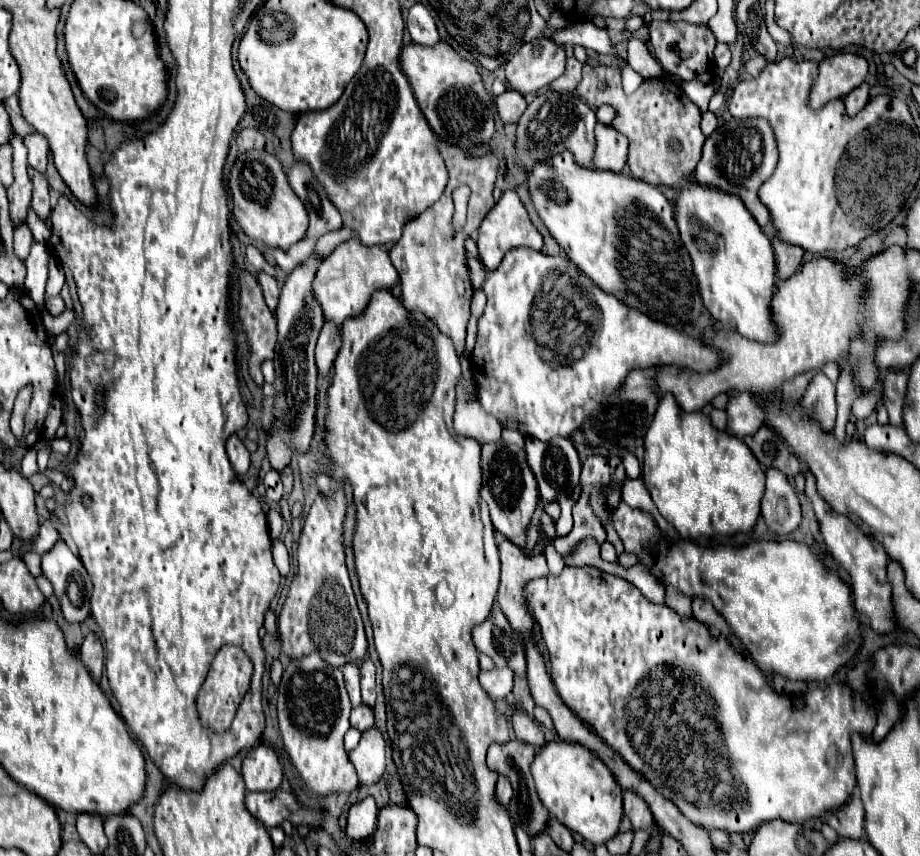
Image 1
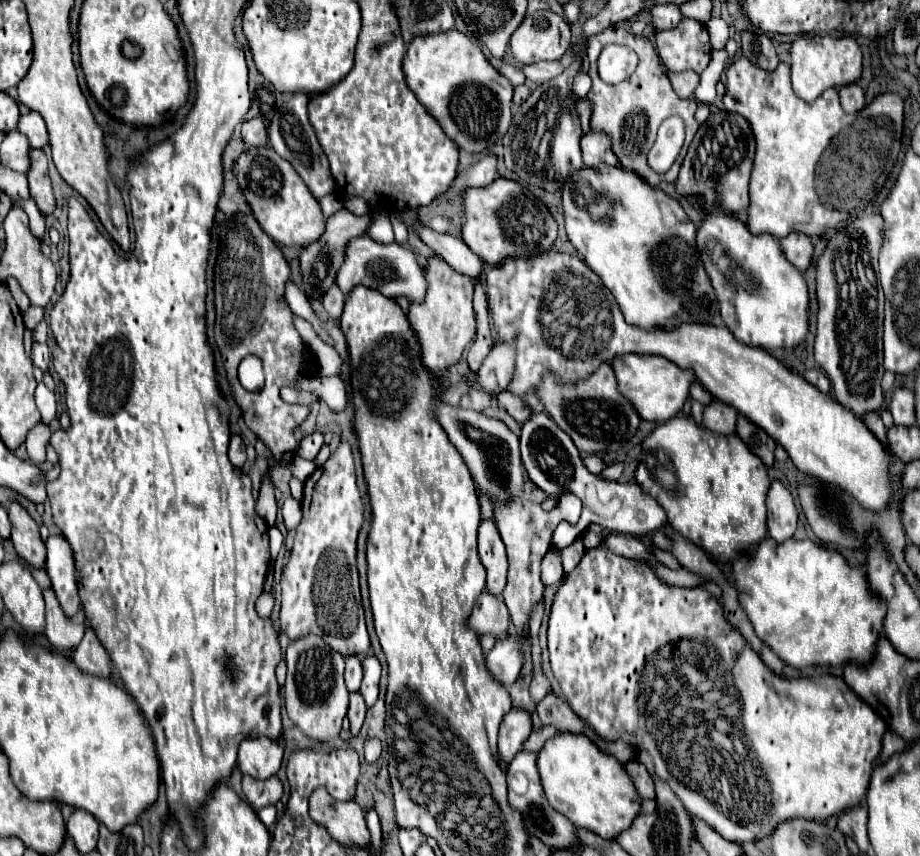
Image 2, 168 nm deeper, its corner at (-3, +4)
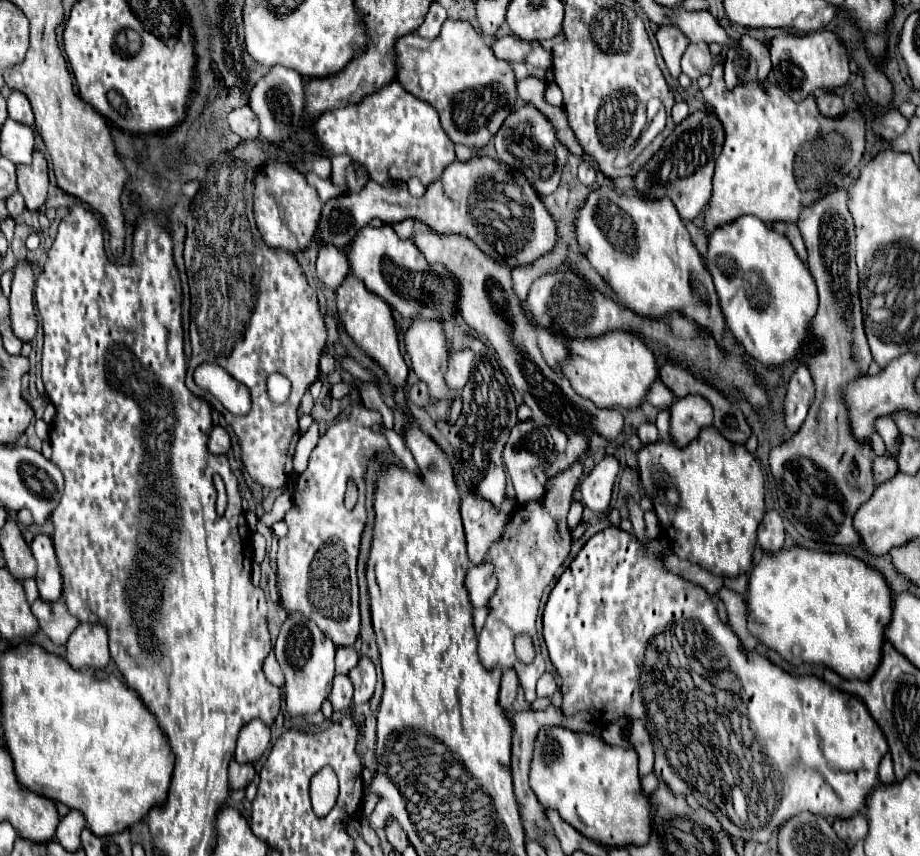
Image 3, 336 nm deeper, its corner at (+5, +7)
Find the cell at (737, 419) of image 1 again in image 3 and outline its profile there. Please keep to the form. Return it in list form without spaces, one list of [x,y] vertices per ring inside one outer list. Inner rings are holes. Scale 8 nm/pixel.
[[[698,395],[682,397],[670,405],[670,439],[676,447],[686,447],[694,441],[700,429],[710,427],[710,403]]]

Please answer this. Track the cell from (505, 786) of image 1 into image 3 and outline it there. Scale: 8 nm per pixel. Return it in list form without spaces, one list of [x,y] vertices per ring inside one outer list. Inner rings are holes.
[[[508,669],[502,673],[502,683],[500,683],[500,703],[506,711],[512,709],[514,697],[518,691],[518,679],[516,679],[516,671]]]

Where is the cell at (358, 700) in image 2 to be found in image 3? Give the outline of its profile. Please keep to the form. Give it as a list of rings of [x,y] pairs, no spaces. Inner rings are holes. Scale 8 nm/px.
[[[336,675],[332,683],[330,701],[336,711],[346,711],[352,703],[352,681],[348,675]]]

